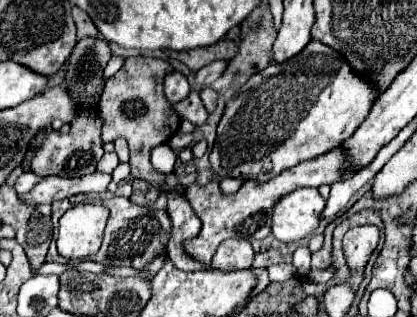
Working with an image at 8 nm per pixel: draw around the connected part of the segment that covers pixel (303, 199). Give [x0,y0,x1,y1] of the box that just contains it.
[272,187,326,243]

